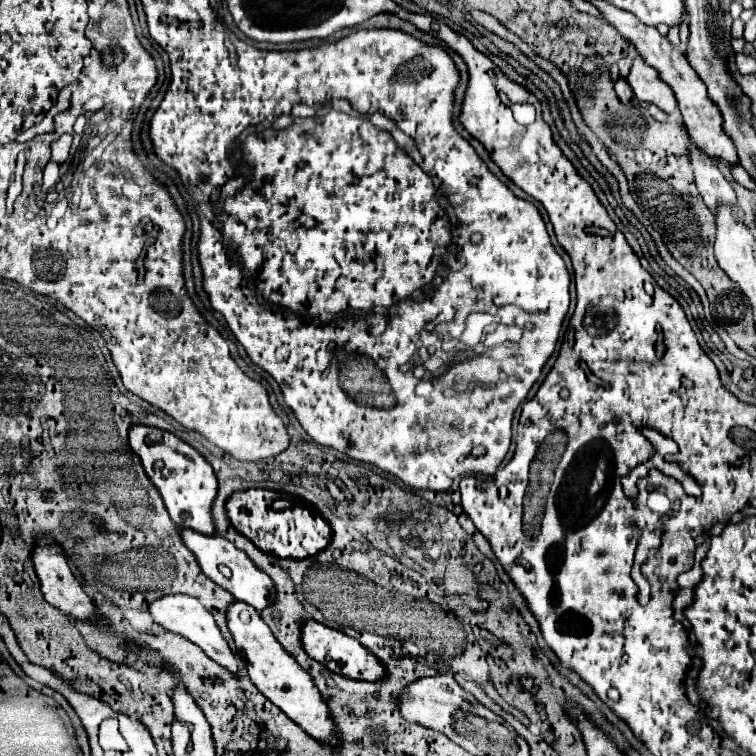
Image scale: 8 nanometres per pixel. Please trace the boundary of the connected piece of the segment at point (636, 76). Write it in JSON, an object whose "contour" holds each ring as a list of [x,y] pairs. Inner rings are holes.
{"contour":[[[639,56],[633,60],[627,84],[637,100],[655,104],[665,114],[677,114],[677,102],[673,100],[673,92],[669,92],[667,84],[661,84],[661,80],[657,80],[653,68],[649,68]]]}

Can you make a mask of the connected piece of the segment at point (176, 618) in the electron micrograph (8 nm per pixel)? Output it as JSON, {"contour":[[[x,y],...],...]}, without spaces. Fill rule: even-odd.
{"contour":[[[171,594],[171,596],[163,596],[155,602],[151,602],[149,612],[153,616],[153,620],[157,624],[161,624],[163,628],[177,632],[181,636],[185,636],[187,640],[191,640],[193,644],[197,644],[211,660],[215,660],[219,666],[223,666],[225,670],[229,670],[235,678],[239,678],[239,670],[237,670],[237,660],[235,654],[231,652],[229,644],[225,642],[225,638],[221,636],[221,630],[213,618],[213,614],[193,596],[185,596],[185,594]]]}

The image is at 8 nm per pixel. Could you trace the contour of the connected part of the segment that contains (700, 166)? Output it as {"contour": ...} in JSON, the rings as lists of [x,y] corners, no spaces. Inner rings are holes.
{"contour":[[[689,144],[689,160],[691,160],[691,168],[695,172],[695,184],[703,196],[705,206],[713,212],[713,216],[717,216],[719,206],[737,204],[731,184],[723,178],[723,174],[717,170],[717,166],[713,166],[713,160],[709,156],[705,156],[703,152],[697,152],[697,148],[693,148],[693,144]]]}

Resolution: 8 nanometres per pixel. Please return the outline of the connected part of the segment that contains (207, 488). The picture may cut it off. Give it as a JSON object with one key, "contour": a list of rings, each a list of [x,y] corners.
{"contour":[[[133,426],[129,432],[129,444],[133,452],[141,456],[149,480],[153,480],[153,484],[161,492],[171,520],[179,528],[189,528],[205,536],[217,534],[213,514],[211,514],[211,506],[217,496],[217,476],[211,464],[191,444],[183,442],[175,434],[163,432],[157,442],[147,442],[151,430],[153,428],[147,426]]]}

